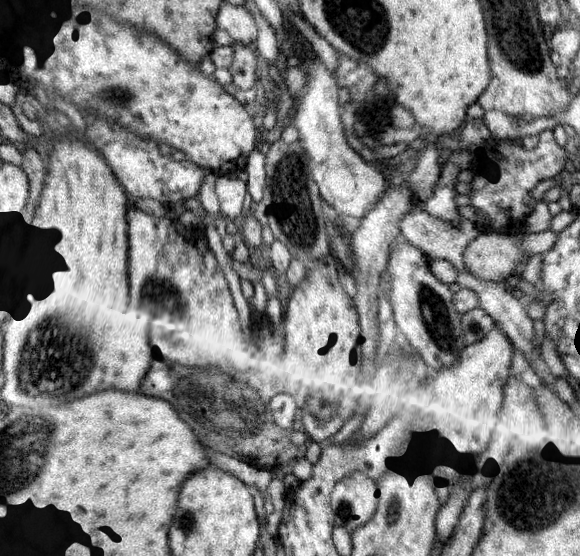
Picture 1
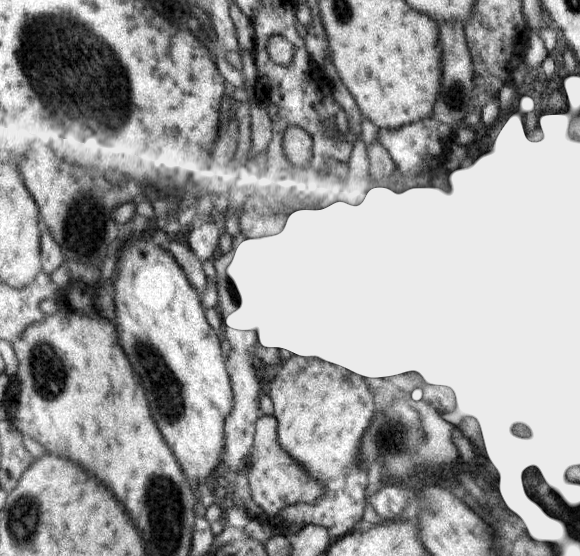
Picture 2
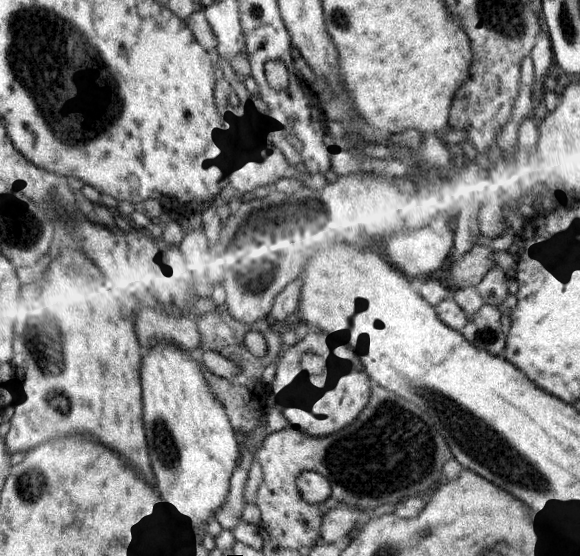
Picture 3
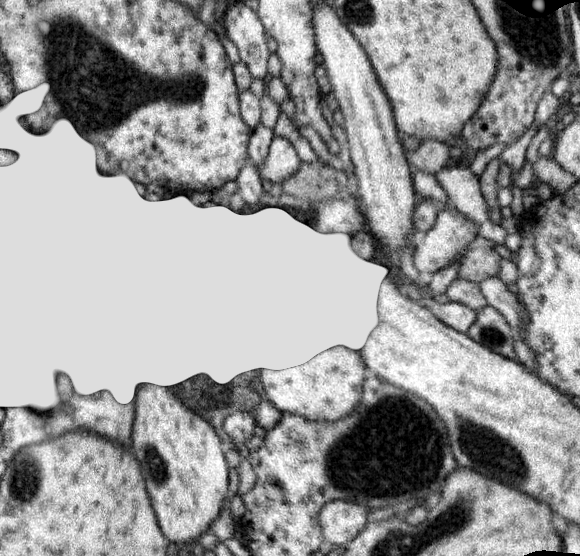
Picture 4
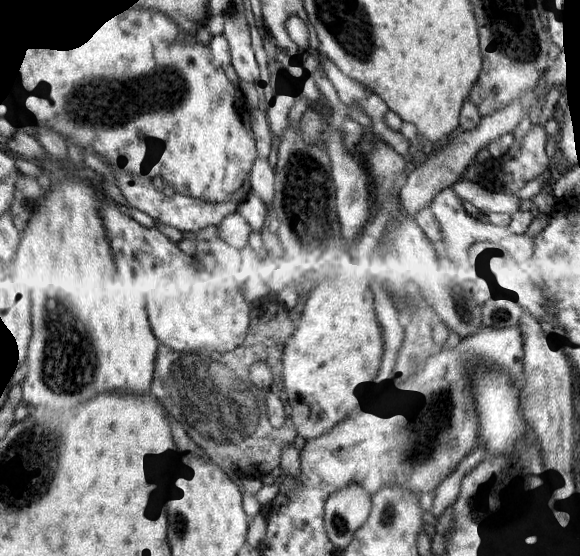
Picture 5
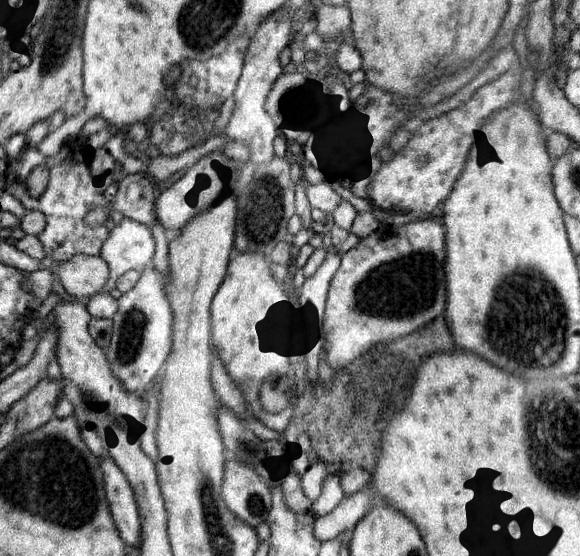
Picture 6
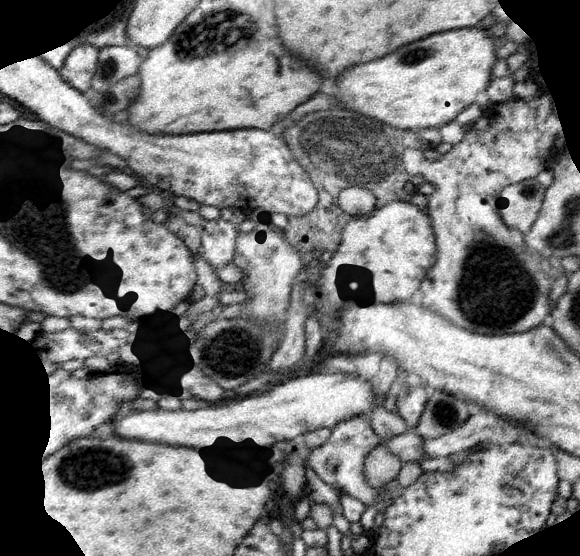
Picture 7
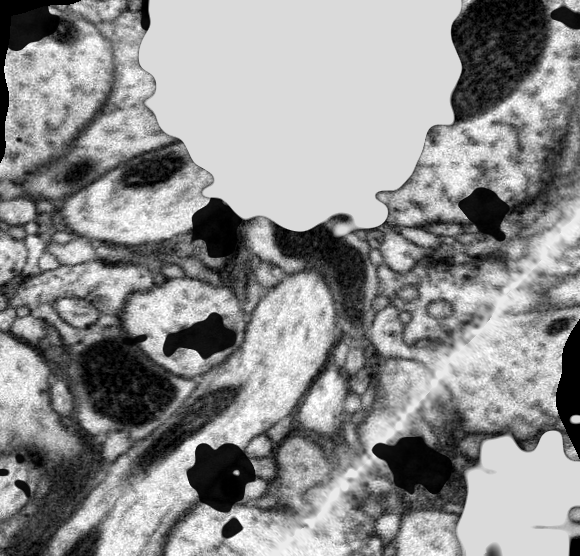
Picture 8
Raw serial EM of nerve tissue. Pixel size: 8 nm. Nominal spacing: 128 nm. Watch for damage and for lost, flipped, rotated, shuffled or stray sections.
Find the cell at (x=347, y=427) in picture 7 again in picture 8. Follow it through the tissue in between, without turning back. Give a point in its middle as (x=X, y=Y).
(x=322, y=409)

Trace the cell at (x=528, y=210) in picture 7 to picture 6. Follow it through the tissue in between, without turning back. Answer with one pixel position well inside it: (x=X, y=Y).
(x=244, y=493)

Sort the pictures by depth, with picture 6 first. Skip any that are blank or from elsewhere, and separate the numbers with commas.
6, 1, 5, 7, 4, 3, 8, 2

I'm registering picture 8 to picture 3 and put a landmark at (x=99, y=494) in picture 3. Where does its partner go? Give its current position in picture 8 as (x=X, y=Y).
(x=67, y=107)

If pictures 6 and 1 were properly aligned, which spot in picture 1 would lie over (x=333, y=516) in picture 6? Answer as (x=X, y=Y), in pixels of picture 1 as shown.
(x=272, y=501)

